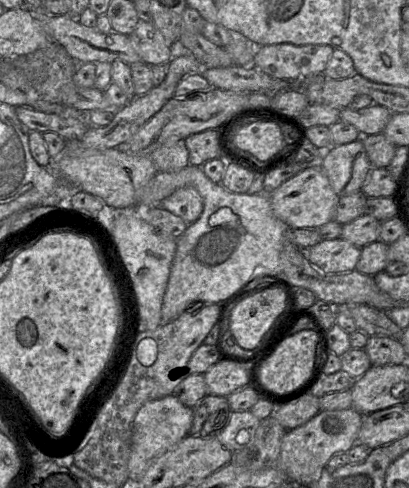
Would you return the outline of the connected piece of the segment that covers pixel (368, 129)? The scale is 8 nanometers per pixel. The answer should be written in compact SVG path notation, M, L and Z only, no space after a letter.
M377 104L360 110L346 107L340 110L340 121L353 125L362 136L367 136L382 133L392 114L389 109Z

